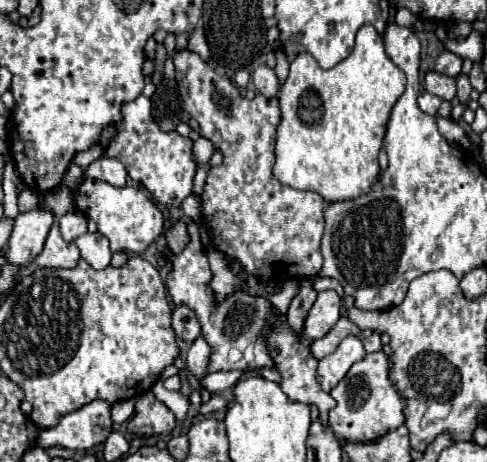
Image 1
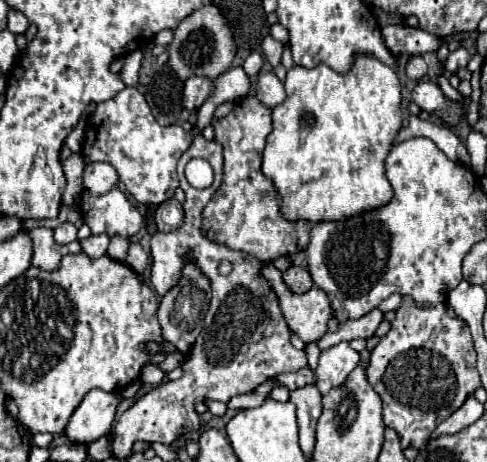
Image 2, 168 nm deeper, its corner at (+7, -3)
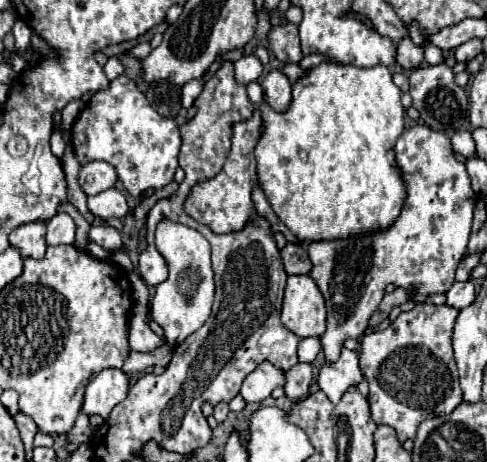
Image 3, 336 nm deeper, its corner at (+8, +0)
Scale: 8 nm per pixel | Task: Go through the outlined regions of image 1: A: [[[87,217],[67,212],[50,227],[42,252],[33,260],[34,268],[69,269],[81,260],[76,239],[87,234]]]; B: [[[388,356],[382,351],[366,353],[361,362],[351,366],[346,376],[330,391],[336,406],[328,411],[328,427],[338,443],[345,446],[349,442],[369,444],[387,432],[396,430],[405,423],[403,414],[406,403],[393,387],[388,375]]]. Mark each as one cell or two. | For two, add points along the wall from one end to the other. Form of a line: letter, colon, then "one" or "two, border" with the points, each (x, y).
A: two, border (56, 221), (60, 234), (67, 241), (74, 241)
B: one

